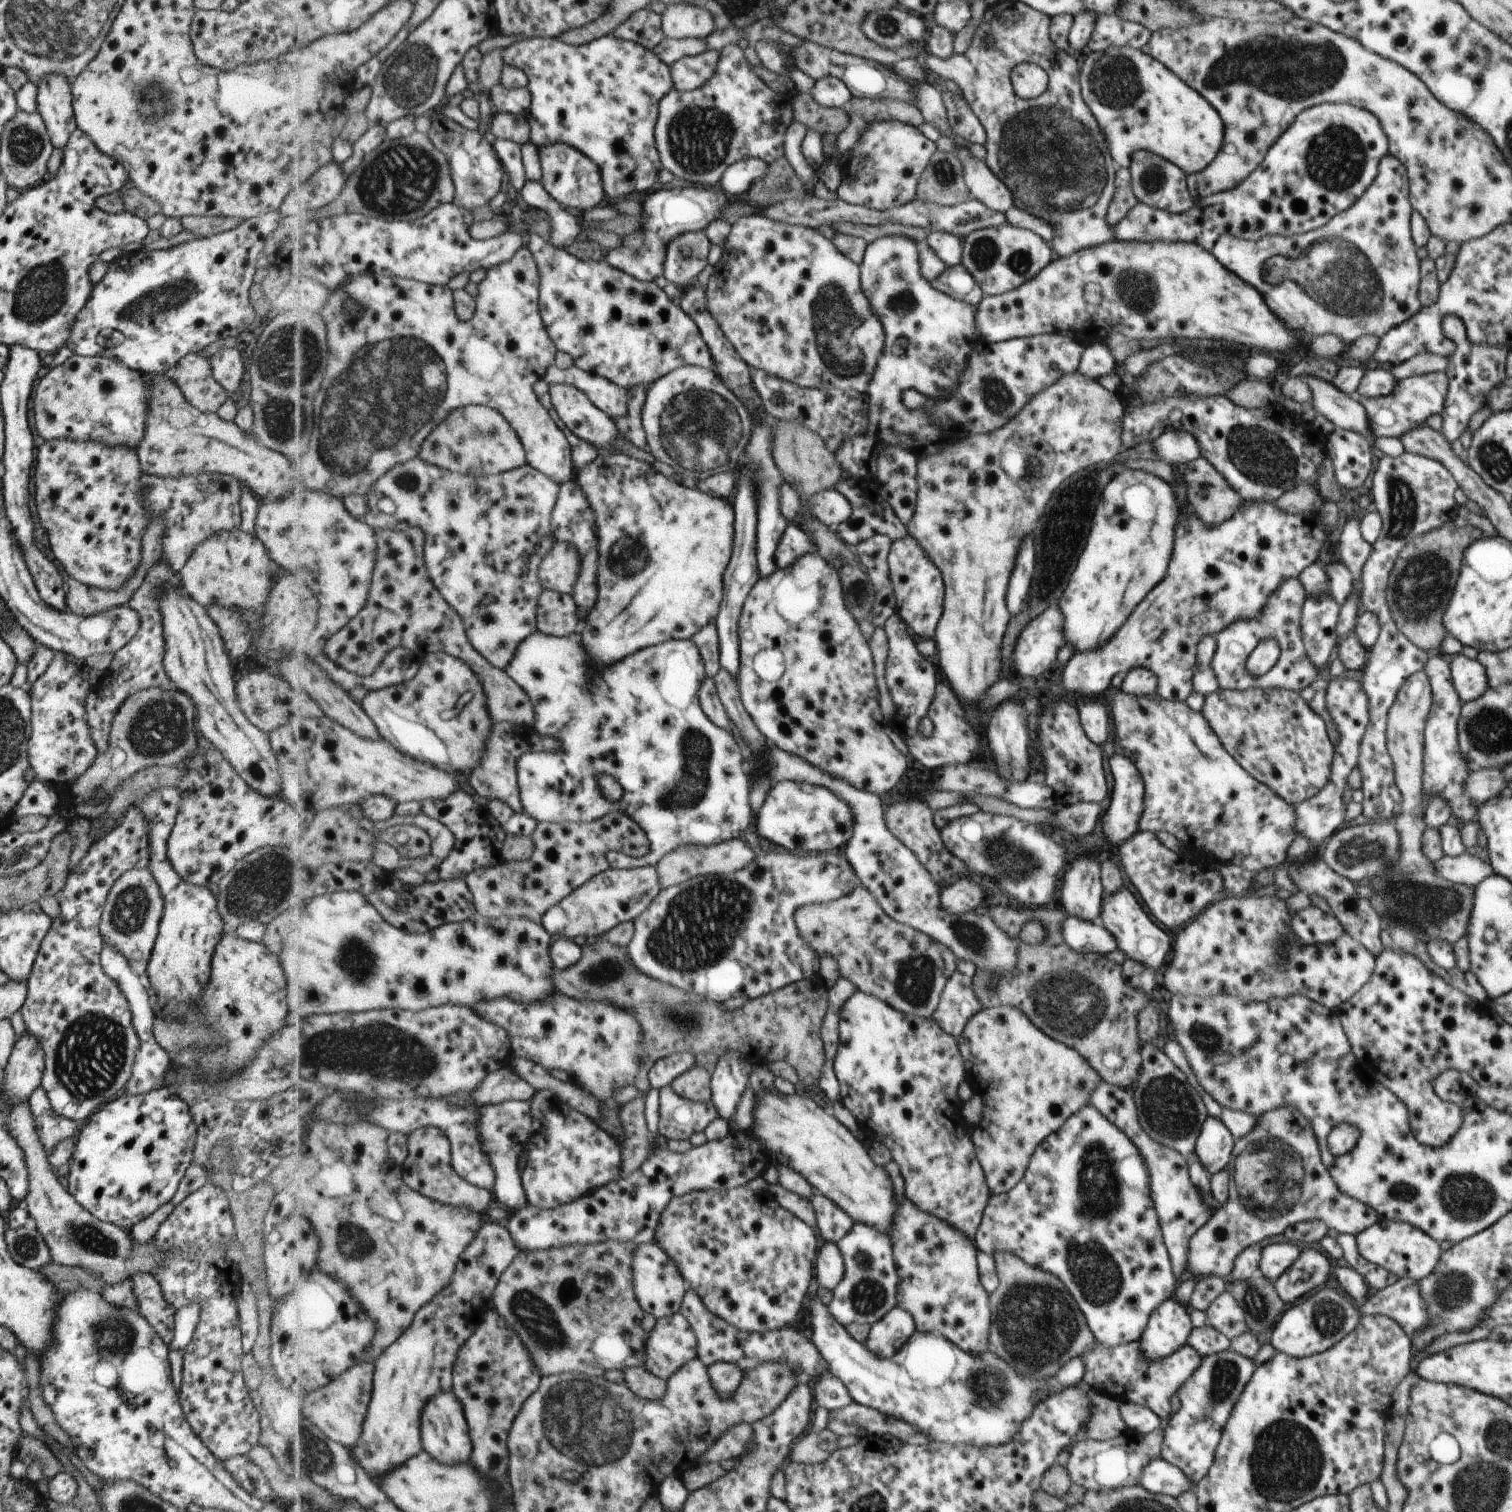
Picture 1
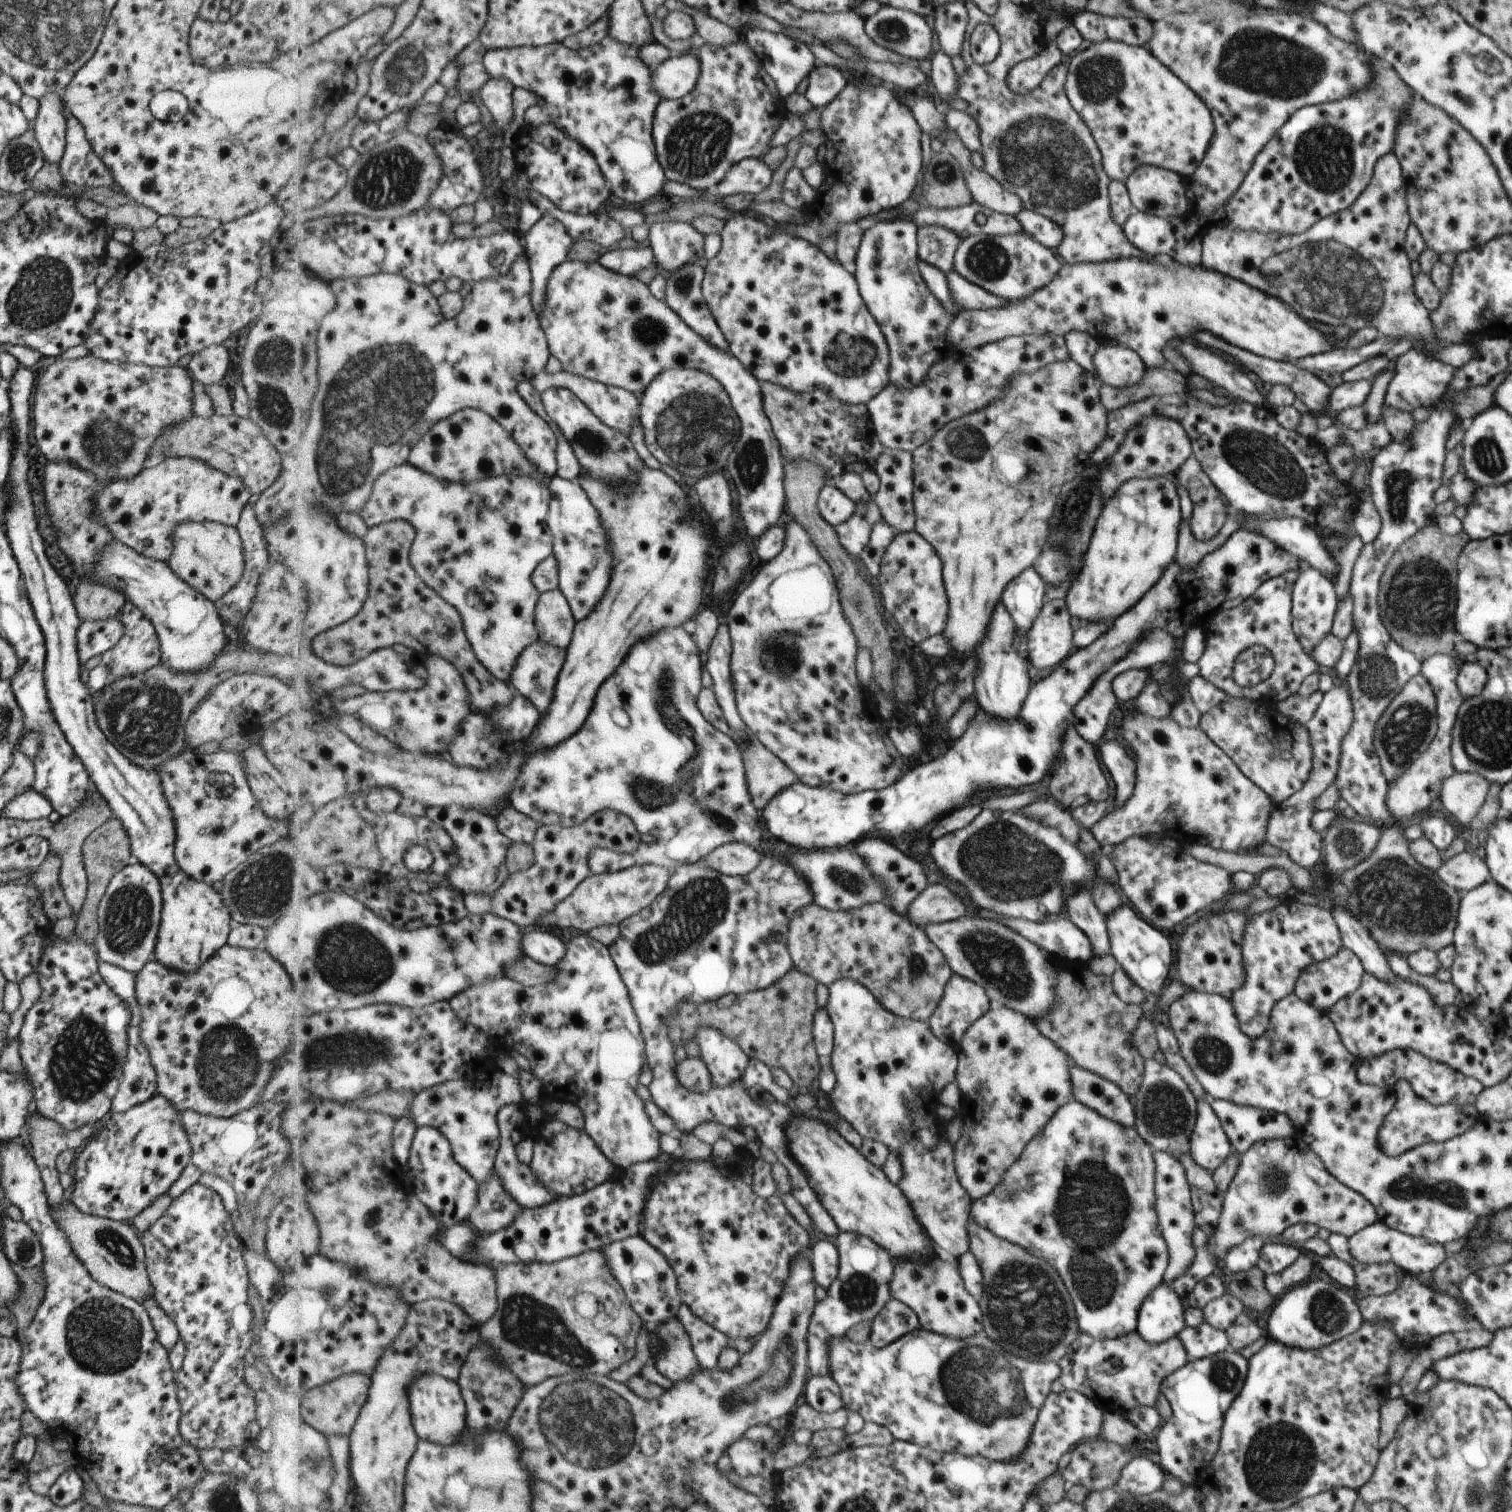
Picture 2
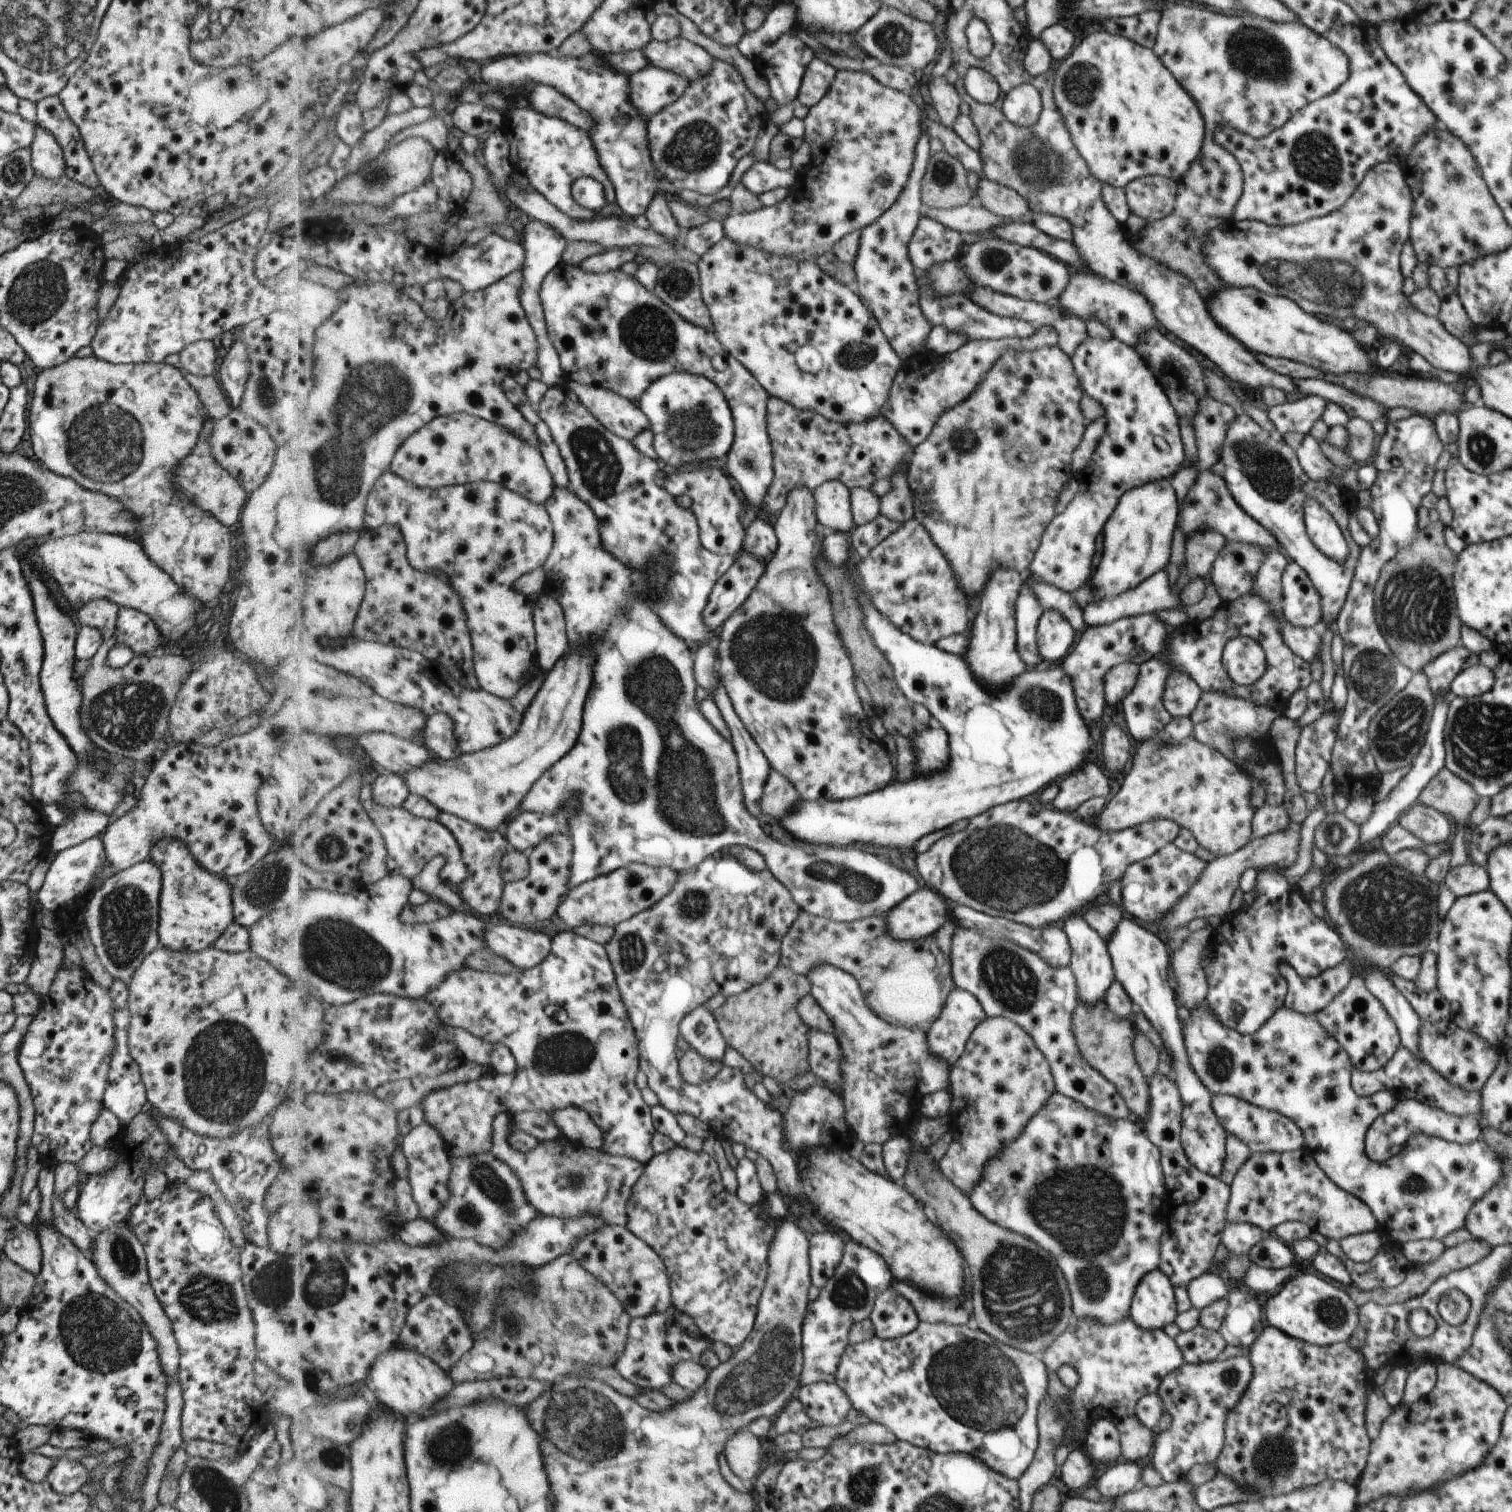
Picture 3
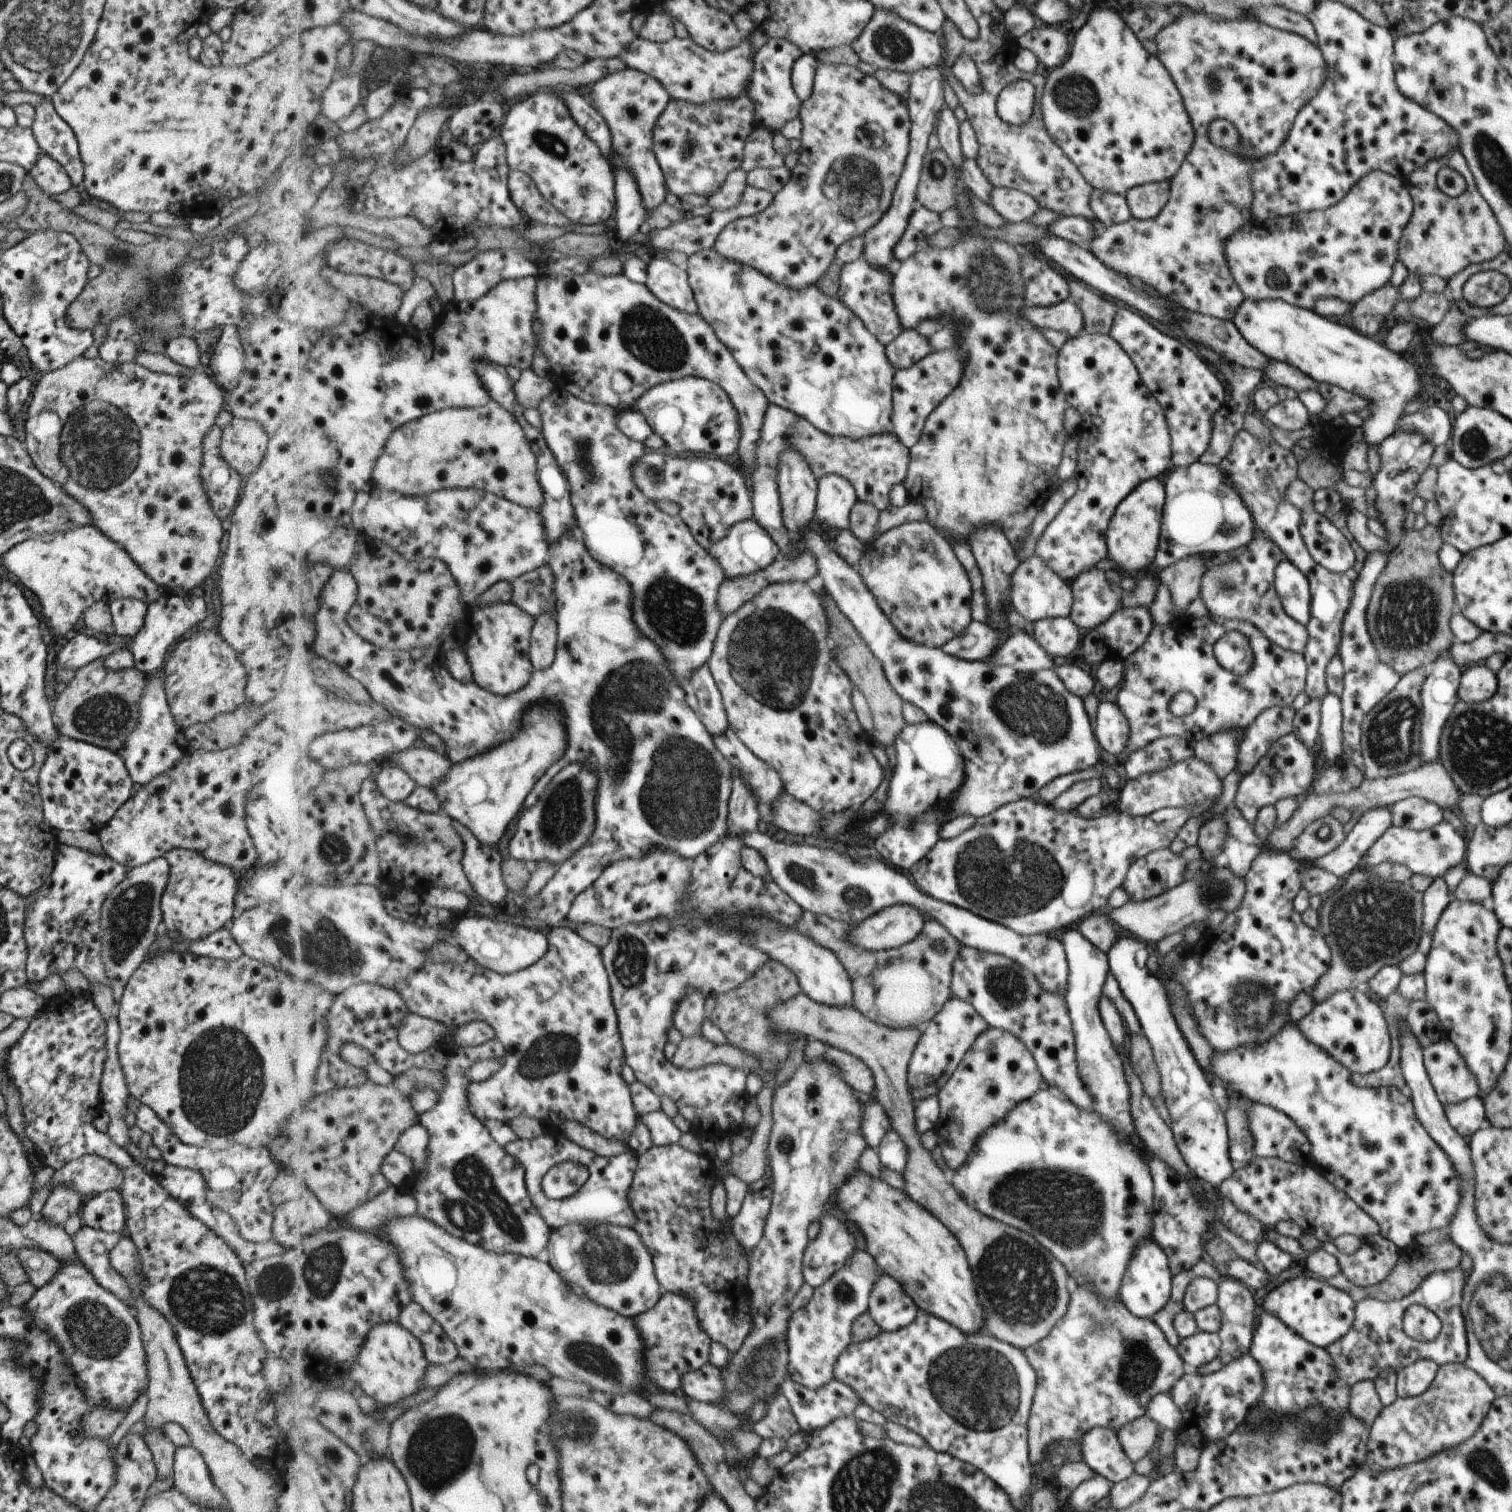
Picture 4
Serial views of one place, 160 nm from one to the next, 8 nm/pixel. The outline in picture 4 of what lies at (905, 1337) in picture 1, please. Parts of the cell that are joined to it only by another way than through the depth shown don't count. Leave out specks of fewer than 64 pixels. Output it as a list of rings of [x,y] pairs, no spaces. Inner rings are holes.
[[[883,1273],[870,1296],[869,1312],[883,1331],[900,1331],[915,1322],[920,1308],[904,1286]]]

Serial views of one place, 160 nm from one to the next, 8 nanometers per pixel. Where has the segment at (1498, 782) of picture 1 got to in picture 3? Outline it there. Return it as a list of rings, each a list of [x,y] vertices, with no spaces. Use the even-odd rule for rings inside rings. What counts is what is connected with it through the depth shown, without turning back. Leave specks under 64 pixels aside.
[[[1445,767],[1429,780],[1420,792],[1421,803],[1441,814],[1451,816],[1455,822],[1456,831],[1451,834],[1450,839],[1452,844],[1450,868],[1468,861],[1463,832],[1467,828],[1472,828],[1466,827],[1465,822],[1470,820],[1471,811],[1475,808],[1478,798],[1478,794],[1471,785]]]

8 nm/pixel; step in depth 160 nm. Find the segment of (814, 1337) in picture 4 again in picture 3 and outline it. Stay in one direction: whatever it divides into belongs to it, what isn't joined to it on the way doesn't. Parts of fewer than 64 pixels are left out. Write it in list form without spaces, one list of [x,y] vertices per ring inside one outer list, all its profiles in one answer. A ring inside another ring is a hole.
[[[857,1241],[846,1243],[835,1274],[820,1291],[819,1298],[811,1302],[804,1320],[803,1385],[836,1382],[839,1363],[850,1344],[852,1327],[870,1318],[876,1307],[877,1297],[893,1286],[894,1282],[895,1275],[884,1256]]]

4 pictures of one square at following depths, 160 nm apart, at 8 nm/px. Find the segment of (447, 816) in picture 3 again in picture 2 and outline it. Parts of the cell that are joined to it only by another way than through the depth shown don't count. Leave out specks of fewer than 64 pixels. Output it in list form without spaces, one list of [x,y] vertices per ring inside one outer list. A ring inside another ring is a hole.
[[[452,804],[428,807],[426,815],[446,828],[456,842],[460,863],[448,872],[448,882],[451,886],[463,894],[485,893],[488,895],[503,886],[511,873],[506,863],[506,854],[513,842],[499,830],[495,813],[487,813],[477,807],[467,808]]]

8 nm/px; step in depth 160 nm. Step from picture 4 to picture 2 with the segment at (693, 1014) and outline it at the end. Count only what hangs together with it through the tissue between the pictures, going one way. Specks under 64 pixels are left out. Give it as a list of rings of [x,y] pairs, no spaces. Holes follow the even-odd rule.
[[[707,1027],[698,1029],[695,1037],[695,1041],[700,1044],[701,1058],[708,1064],[712,1074],[714,1086],[728,1087],[742,1080],[750,1058],[737,1042]]]

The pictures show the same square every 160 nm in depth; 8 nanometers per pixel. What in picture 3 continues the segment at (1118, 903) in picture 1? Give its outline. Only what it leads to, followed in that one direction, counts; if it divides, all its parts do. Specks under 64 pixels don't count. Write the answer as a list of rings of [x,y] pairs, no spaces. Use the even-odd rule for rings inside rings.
[[[1125,915],[1109,935],[1107,949],[1112,968],[1115,970],[1116,982],[1123,987],[1133,1005],[1139,1007],[1137,1011],[1144,1014],[1161,1037],[1165,1056],[1169,1060],[1169,1076],[1177,1085],[1183,1103],[1179,1138],[1184,1155],[1197,1170],[1217,1177],[1225,1158],[1225,1150],[1223,1150],[1225,1130],[1216,1113],[1212,1111],[1212,1106],[1209,1106],[1211,1094],[1197,1078],[1187,1058],[1184,1038],[1181,1038],[1182,1026],[1179,1026],[1177,1020],[1175,998],[1167,984],[1167,966],[1169,966],[1167,950],[1155,934],[1147,932],[1145,928],[1141,928]]]

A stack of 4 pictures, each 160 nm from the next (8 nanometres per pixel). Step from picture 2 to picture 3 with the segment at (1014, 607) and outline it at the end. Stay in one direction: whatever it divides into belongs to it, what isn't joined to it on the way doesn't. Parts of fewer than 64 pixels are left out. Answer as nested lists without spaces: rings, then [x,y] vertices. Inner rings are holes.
[[[1025,583],[1016,600],[1016,625],[1017,652],[1027,668],[1042,665],[1036,649],[1036,626],[1043,611],[1030,586]]]

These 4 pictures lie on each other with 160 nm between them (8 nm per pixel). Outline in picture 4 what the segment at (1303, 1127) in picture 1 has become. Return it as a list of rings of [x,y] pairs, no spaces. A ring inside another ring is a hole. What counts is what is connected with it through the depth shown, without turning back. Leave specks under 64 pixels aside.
[[[1251,1157],[1251,1160],[1229,1175],[1220,1186],[1220,1192],[1227,1200],[1230,1200],[1235,1208],[1242,1213],[1249,1213],[1252,1217],[1261,1221],[1267,1228],[1273,1228],[1281,1221],[1293,1221],[1302,1230],[1303,1234],[1313,1234],[1322,1244],[1335,1240],[1341,1235],[1357,1235],[1366,1237],[1376,1235],[1379,1225],[1354,1201],[1340,1189],[1333,1187],[1323,1174],[1319,1174],[1313,1168],[1297,1161],[1286,1163],[1278,1158]]]

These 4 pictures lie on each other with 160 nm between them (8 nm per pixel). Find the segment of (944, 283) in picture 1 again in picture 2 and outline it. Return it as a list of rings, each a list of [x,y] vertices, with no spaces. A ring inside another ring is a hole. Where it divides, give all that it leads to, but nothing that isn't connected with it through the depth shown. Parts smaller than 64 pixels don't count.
[[[957,271],[947,274],[950,287],[952,288],[952,299],[959,309],[979,310],[988,308],[1004,307],[1007,303],[1001,297],[993,296],[980,286],[965,280]]]

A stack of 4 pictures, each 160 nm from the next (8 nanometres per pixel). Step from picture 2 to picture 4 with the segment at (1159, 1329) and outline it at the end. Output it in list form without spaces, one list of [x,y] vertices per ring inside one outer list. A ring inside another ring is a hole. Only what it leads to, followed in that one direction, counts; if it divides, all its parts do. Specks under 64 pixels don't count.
[[[1150,1236],[1140,1244],[1140,1247],[1136,1248],[1135,1255],[1128,1264],[1128,1270],[1124,1272],[1119,1290],[1119,1301],[1133,1316],[1151,1320],[1156,1312],[1167,1306],[1168,1300],[1171,1298],[1171,1280],[1169,1260]]]

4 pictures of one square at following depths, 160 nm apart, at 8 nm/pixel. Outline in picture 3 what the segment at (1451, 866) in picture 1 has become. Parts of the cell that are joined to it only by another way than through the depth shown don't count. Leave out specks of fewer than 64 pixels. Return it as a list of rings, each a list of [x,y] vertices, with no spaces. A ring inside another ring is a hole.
[[[1467,861],[1451,867],[1443,877],[1442,883],[1456,896],[1473,894],[1488,888],[1488,872],[1477,863]]]

